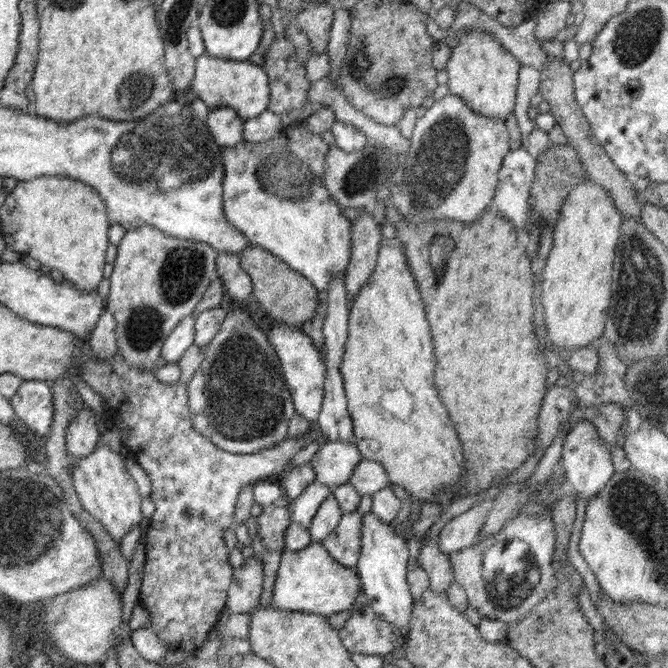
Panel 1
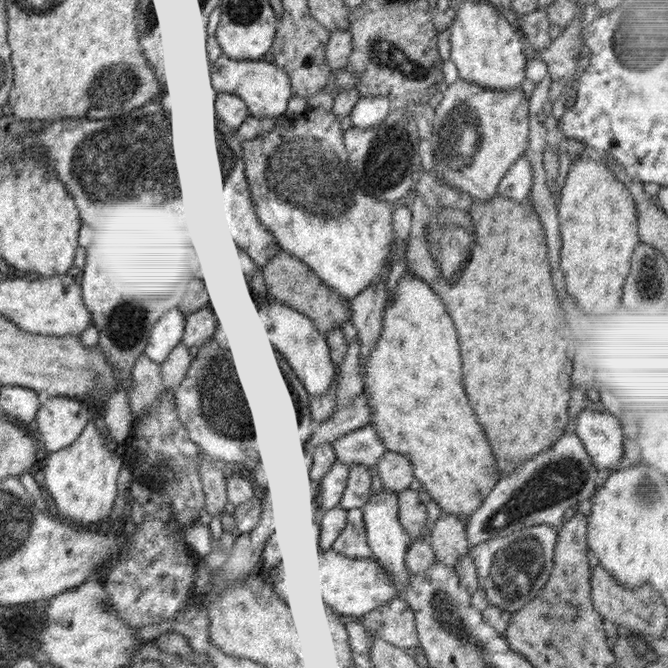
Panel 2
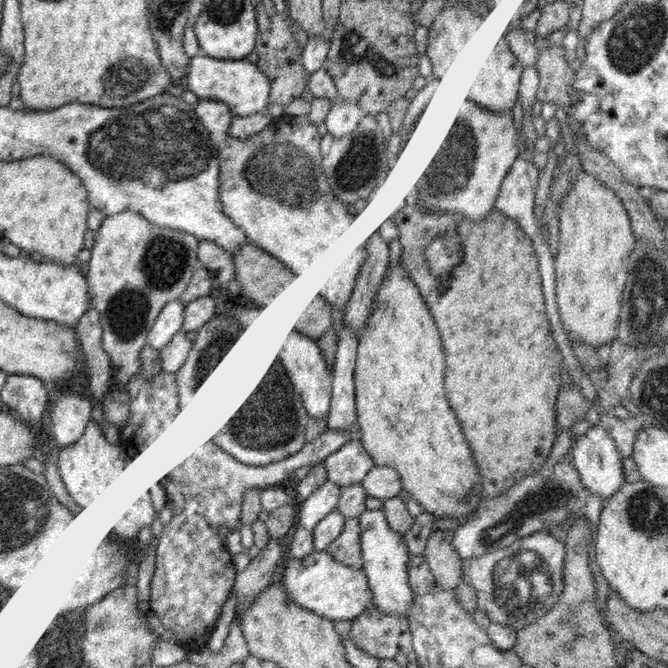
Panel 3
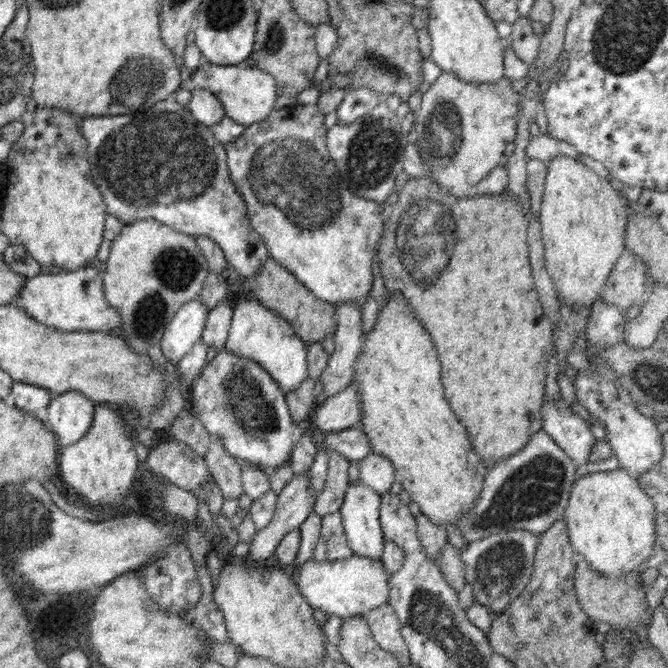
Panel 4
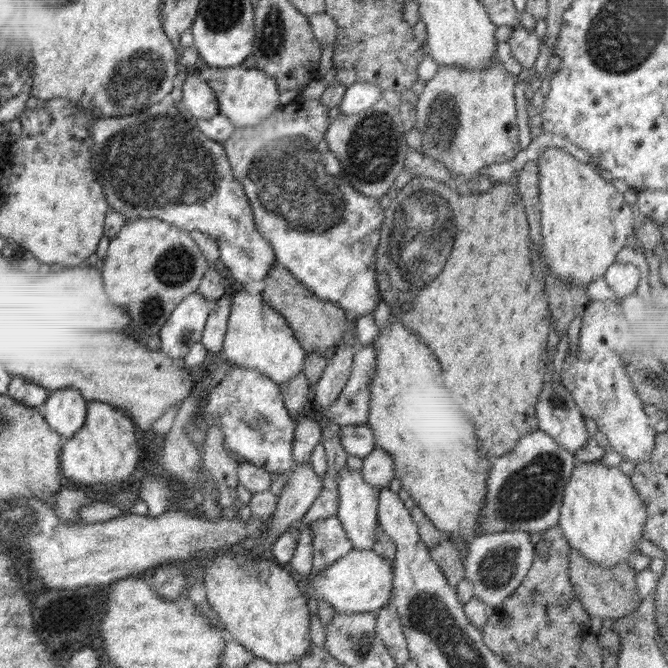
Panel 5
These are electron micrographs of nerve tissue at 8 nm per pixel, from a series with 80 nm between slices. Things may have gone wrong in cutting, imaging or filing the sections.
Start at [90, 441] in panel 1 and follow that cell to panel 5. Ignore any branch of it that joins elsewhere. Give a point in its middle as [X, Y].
[65, 410]

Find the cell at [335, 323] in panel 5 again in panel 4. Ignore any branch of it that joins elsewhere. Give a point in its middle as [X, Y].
[313, 320]

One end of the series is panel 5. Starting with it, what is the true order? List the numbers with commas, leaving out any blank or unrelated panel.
5, 4, 2, 3, 1

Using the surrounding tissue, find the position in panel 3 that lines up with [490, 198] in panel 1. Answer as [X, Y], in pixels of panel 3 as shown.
[499, 204]

